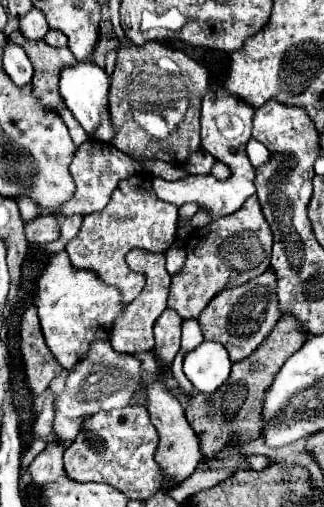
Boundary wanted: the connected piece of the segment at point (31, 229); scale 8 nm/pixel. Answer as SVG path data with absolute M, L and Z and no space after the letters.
M38 216L26 222L26 236L32 244L46 244L60 238L60 220L56 216Z

